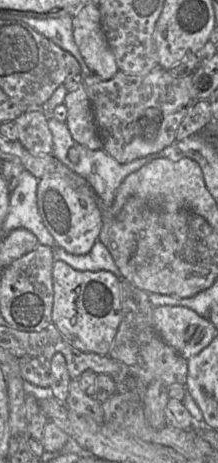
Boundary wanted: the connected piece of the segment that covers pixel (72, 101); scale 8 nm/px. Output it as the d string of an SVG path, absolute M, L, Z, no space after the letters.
M84 84L69 91L63 104L67 108L66 125L72 138L90 150L102 149Z

